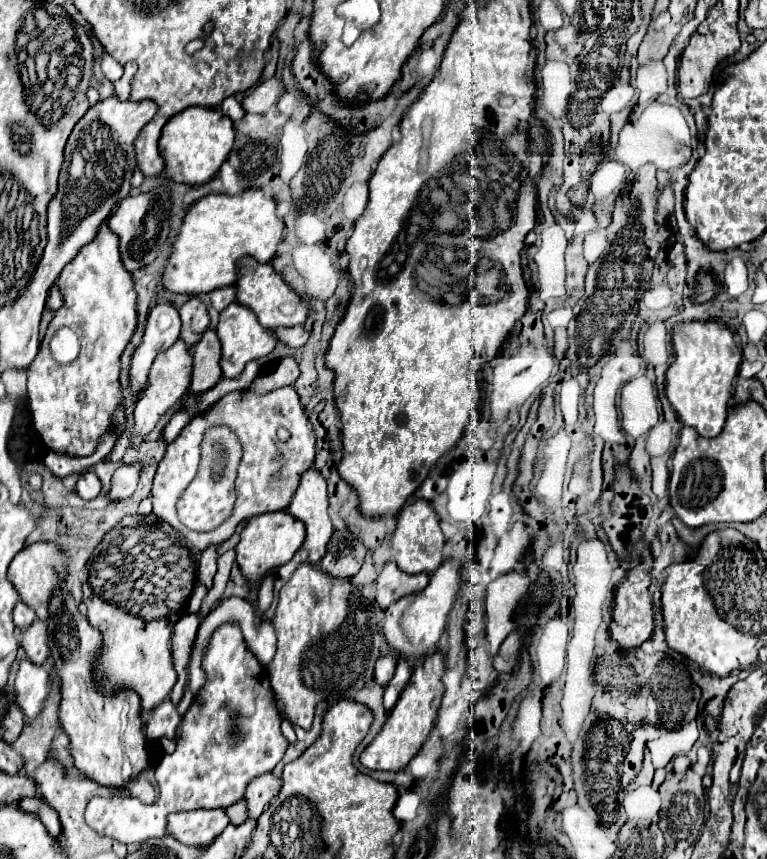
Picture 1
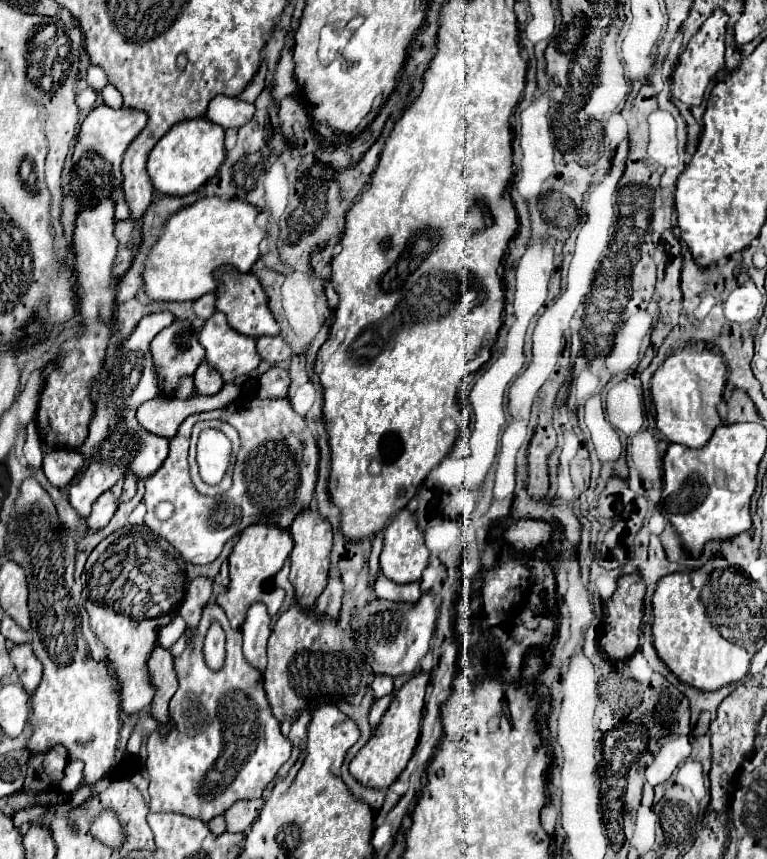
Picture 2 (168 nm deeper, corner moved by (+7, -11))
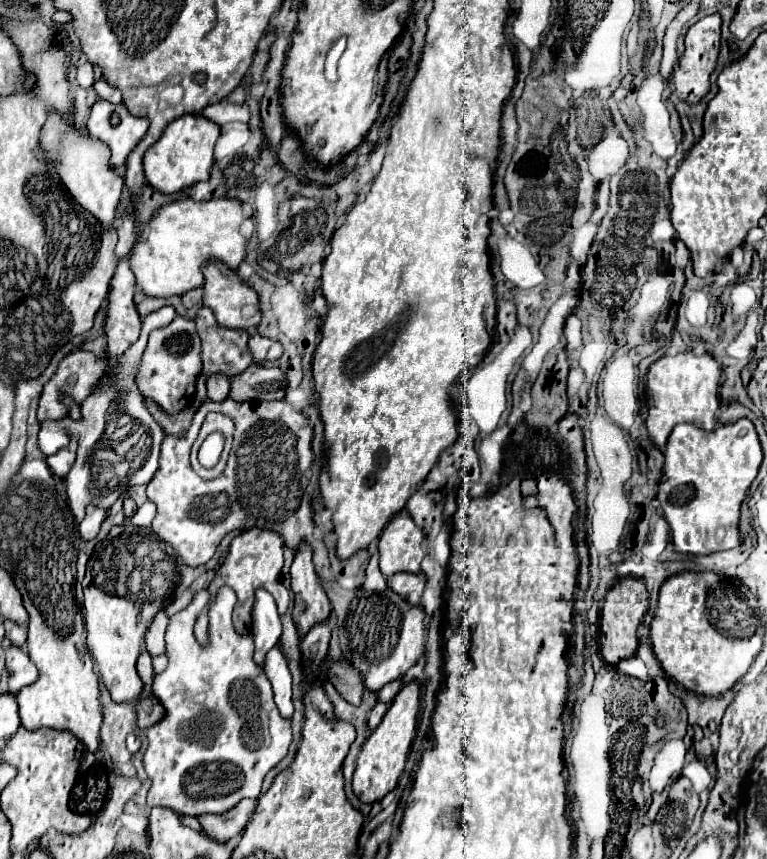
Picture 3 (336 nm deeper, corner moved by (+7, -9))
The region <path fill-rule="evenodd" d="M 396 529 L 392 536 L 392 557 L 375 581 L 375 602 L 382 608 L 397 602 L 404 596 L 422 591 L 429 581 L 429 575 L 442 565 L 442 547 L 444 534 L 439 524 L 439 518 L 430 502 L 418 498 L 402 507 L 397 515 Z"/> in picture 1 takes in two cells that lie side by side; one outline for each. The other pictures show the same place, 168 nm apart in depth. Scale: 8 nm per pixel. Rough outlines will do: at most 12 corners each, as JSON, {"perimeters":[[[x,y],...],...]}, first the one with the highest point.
{"perimeters":[[[430,502],[402,507],[392,557],[402,572],[442,565],[444,534]],[[388,562],[375,581],[382,608],[422,591],[429,574],[402,572]]]}

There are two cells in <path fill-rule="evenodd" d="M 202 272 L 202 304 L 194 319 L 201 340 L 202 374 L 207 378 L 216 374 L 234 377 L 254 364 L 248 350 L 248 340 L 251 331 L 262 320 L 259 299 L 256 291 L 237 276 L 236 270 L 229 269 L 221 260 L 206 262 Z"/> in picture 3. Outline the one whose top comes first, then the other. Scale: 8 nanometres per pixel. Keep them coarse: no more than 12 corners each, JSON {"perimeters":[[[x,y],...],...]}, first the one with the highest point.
{"perimeters":[[[221,260],[202,266],[201,305],[219,326],[255,330],[256,291]],[[200,305],[194,320],[203,375],[230,378],[254,364],[251,331],[219,326]]]}

